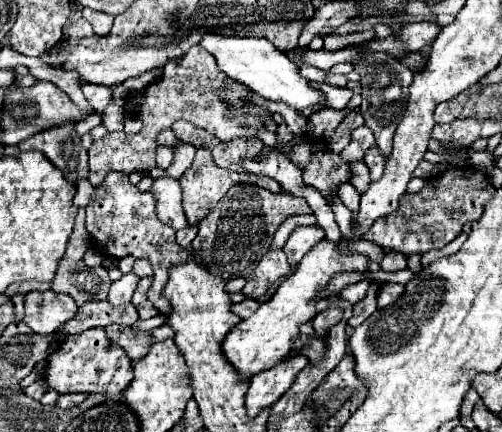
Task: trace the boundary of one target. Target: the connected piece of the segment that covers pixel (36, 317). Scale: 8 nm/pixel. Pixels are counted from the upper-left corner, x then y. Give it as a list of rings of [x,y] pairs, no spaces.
[[[54,290],[26,294],[24,322],[32,328],[32,332],[50,334],[72,320],[76,312],[78,304],[70,300],[68,294],[58,294]]]

